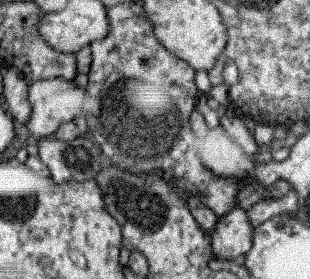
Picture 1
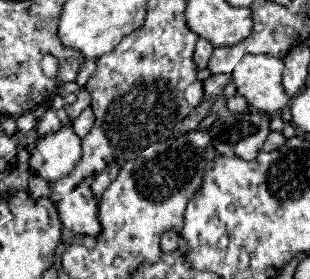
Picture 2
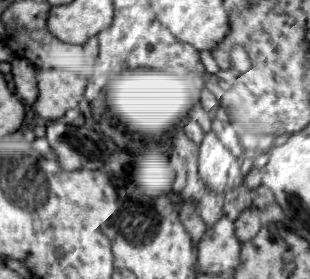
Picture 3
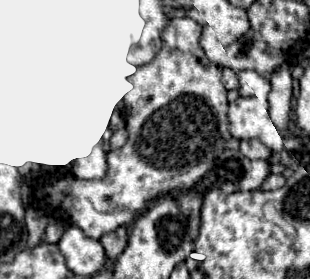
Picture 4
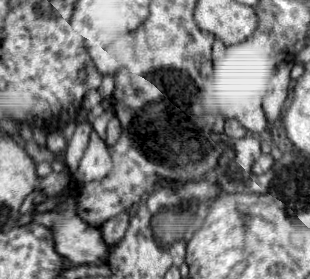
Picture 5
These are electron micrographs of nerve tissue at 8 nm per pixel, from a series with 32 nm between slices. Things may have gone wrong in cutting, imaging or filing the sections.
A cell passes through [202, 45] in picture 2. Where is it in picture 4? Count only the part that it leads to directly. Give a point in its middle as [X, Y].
[230, 81]

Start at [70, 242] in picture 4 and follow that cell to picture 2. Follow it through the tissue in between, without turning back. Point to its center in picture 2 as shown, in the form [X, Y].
[77, 210]

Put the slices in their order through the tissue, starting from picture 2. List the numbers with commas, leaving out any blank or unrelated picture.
2, 3, 1, 5, 4

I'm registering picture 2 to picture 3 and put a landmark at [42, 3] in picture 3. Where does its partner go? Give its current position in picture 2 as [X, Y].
[256, 7]

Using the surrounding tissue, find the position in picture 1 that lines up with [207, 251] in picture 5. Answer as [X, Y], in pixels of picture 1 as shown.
[101, 234]

